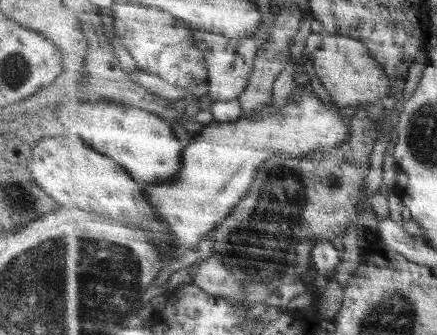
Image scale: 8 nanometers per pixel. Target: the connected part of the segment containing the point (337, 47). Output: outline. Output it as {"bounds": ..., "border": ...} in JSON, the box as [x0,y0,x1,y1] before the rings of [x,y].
{"bounds":[314,34,393,107],"border":[[[328,34],[323,49],[314,54],[314,67],[318,78],[337,105],[350,107],[389,99],[393,82],[384,67],[373,58],[371,50],[360,40],[345,35]]]}

